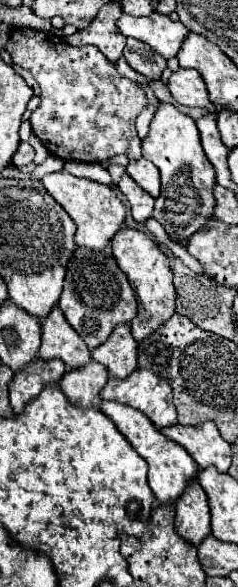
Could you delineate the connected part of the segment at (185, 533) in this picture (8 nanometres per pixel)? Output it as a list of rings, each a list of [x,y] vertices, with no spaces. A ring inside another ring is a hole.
[[[198,482],[190,484],[188,492],[176,502],[176,534],[192,546],[200,546],[200,542],[210,536],[210,508],[206,494]]]

